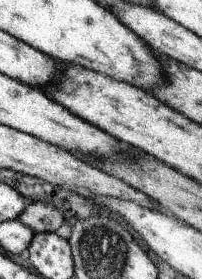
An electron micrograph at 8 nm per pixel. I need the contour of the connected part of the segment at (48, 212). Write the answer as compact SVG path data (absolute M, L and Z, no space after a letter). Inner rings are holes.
M30 202L19 220L37 234L55 232L65 222L65 217L57 207L46 202Z

